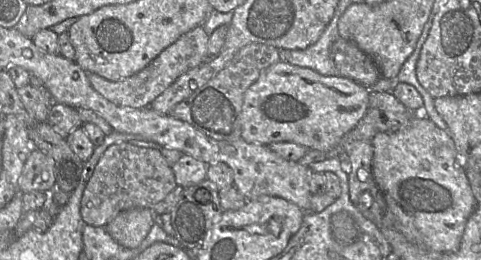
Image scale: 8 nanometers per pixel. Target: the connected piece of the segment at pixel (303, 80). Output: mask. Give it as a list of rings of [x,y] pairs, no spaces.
[[[280,61],[264,69],[246,90],[241,110],[241,137],[249,143],[266,146],[275,142],[294,142],[309,149],[328,151],[365,116],[369,109],[369,95],[367,87],[350,78],[326,76],[308,67]]]

